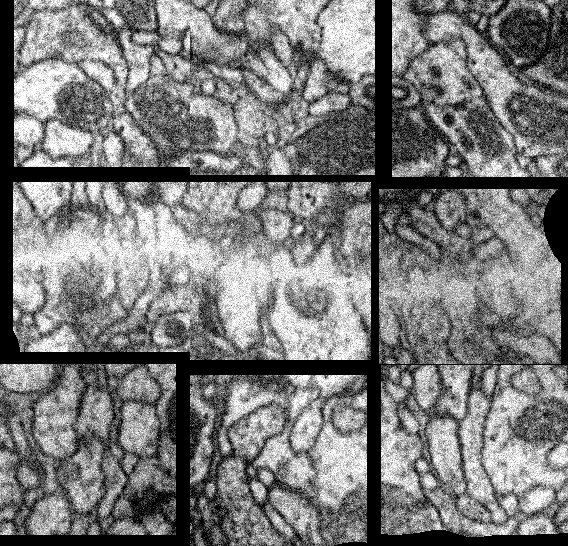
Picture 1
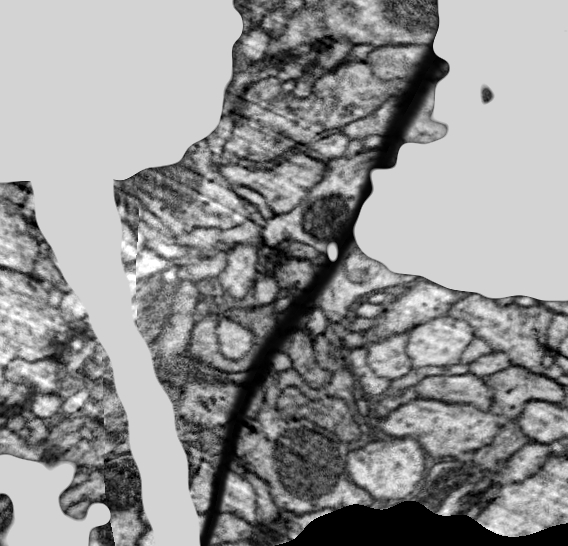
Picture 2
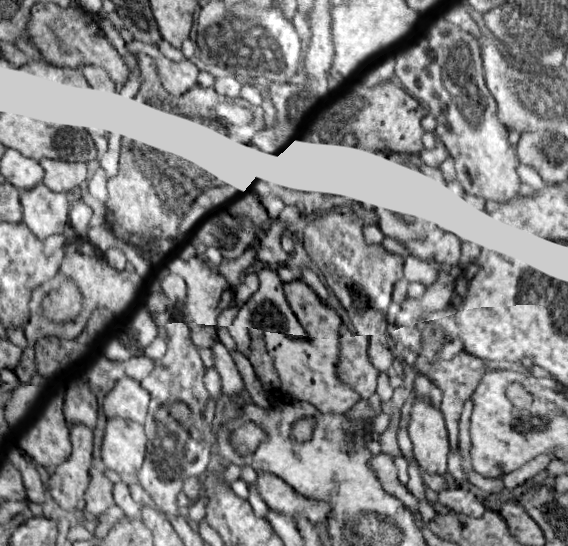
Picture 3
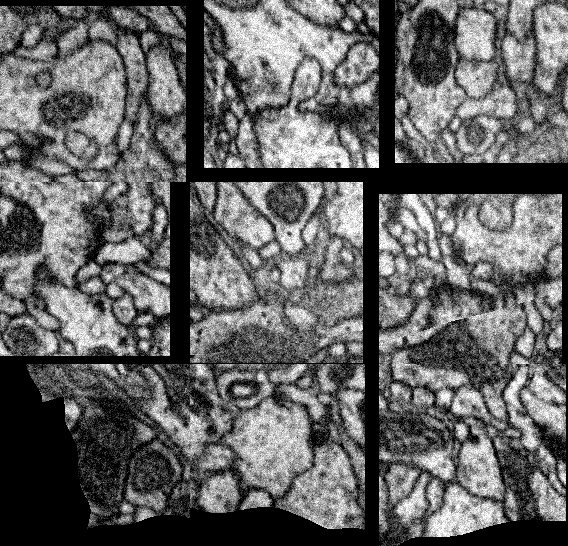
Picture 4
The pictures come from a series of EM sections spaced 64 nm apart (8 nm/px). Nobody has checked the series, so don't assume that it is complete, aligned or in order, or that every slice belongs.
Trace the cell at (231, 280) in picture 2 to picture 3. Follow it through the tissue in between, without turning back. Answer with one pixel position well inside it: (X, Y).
(270, 253)

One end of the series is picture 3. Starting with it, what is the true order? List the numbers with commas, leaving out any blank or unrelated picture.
3, 4, 1, 2

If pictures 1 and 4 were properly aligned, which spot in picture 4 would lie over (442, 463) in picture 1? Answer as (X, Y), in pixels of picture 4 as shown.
(163, 59)

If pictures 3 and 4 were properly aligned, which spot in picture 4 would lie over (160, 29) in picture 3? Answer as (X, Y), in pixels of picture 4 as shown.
(490, 445)

